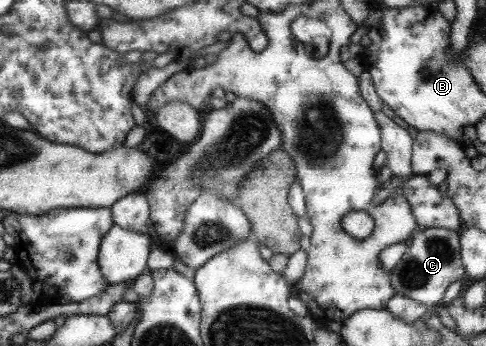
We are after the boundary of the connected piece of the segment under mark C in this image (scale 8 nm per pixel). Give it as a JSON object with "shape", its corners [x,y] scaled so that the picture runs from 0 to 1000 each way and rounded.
{"shape":[[[874,659],[852,671],[837,697],[825,751],[800,786],[811,850],[825,850],[829,861],[862,873],[870,884],[891,887],[909,873],[920,827],[944,812],[953,792],[942,673],[918,659]]]}

